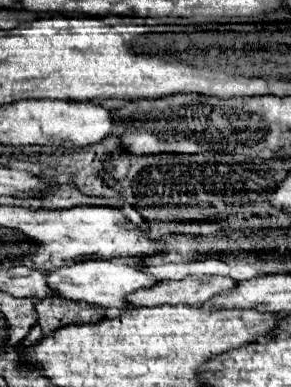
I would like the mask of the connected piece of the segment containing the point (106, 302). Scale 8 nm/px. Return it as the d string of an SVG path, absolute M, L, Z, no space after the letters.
M91 259L87 263L75 263L67 267L57 267L51 271L45 271L47 275L47 285L57 297L71 299L71 301L87 301L91 305L99 307L117 307L121 311L127 309L125 295L141 289L141 287L151 287L155 285L155 279L147 277L143 269L137 269L137 259Z

